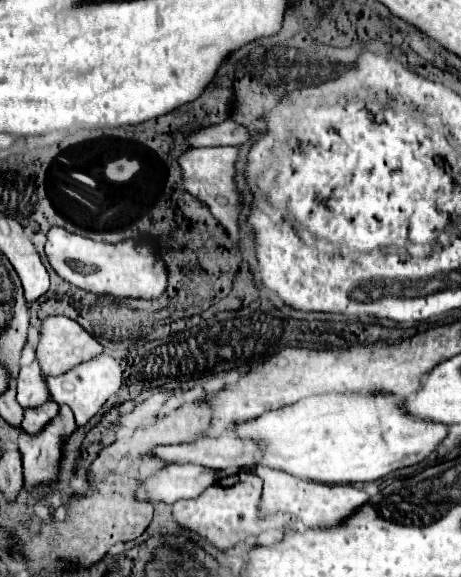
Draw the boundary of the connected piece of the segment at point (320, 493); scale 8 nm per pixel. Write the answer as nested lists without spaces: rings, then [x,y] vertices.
[[[256,468],[256,474],[264,480],[264,492],[260,498],[260,514],[270,516],[276,512],[288,512],[298,516],[304,526],[308,528],[332,528],[342,524],[350,514],[354,514],[370,496],[354,488],[350,484],[322,484],[322,482],[312,482],[312,480],[302,480],[296,476],[288,476],[286,472],[276,472],[272,468]]]

